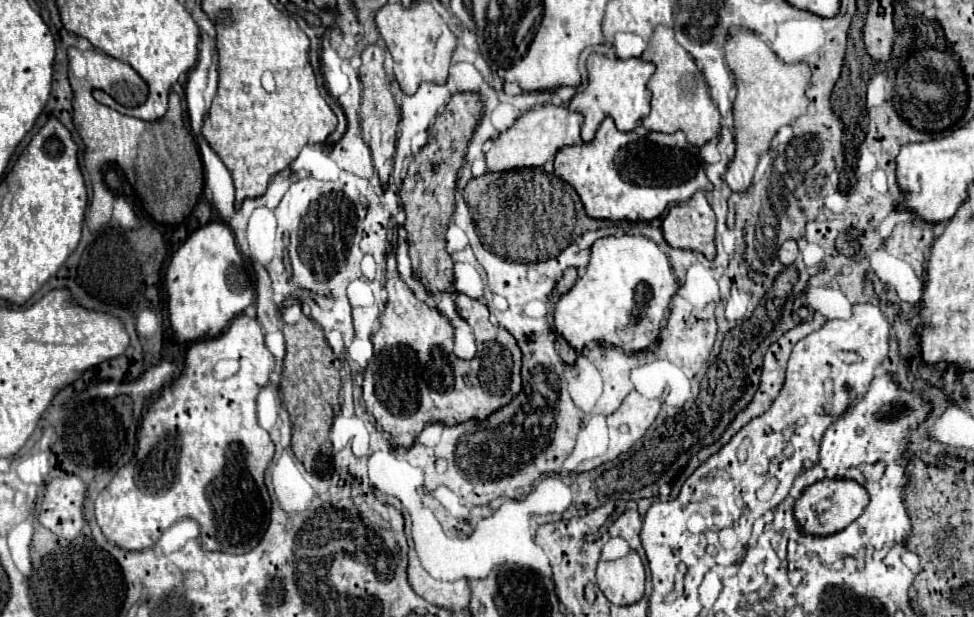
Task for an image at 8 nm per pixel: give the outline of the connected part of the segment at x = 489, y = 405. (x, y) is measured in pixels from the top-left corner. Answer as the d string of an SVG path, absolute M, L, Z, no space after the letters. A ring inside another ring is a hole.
M395 233L387 255L385 289L389 299L381 315L379 331L373 335L375 353L363 371L363 401L375 423L391 435L397 447L405 449L413 445L415 437L429 423L457 425L469 419L487 419L493 411L505 407L505 403L521 393L521 351L519 355L511 355L509 347L513 347L513 337L507 333L501 339L501 331L489 323L489 311L483 303L459 295L457 307L461 317L473 327L477 355L461 367L467 371L455 371L453 329L437 309L419 301L399 279L395 255L391 255L395 254L396 238ZM465 375L469 375L469 385L463 379Z

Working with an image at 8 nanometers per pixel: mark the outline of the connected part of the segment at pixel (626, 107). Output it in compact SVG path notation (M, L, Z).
M591 53L587 59L587 69L589 69L589 85L585 91L577 93L571 103L569 109L577 111L585 117L583 129L581 129L581 139L585 143L593 141L597 127L601 125L601 121L605 117L611 117L617 125L619 131L633 131L641 119L649 113L649 91L647 91L647 81L655 71L653 63L645 63L641 59L609 59L605 55L597 55Z

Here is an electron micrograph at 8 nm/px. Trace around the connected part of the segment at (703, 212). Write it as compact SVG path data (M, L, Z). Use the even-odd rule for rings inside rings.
M697 191L689 201L673 205L661 227L671 247L699 251L707 259L715 259L715 215L705 193Z

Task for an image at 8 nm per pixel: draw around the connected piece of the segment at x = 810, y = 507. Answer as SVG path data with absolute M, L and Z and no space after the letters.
M821 479L811 485L795 505L795 517L805 533L831 535L853 523L869 505L869 493L853 479Z

